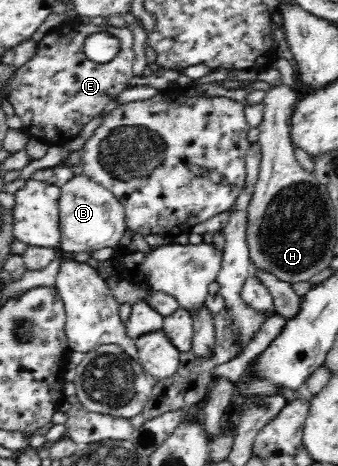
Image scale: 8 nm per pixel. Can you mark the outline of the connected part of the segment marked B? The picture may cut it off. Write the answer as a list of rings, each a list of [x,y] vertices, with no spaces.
[[[85,174],[73,176],[59,190],[59,231],[58,250],[68,252],[92,252],[100,248],[112,248],[120,242],[126,232],[126,215],[124,206],[115,195],[94,182]]]

